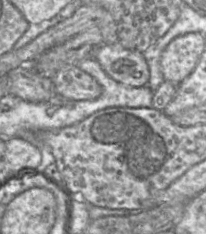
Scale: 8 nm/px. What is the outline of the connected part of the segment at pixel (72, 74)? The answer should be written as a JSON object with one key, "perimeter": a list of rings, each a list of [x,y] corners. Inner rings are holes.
{"perimeter":[[[77,65],[65,67],[51,77],[57,95],[71,100],[94,100],[102,93],[102,87],[90,74]]]}

